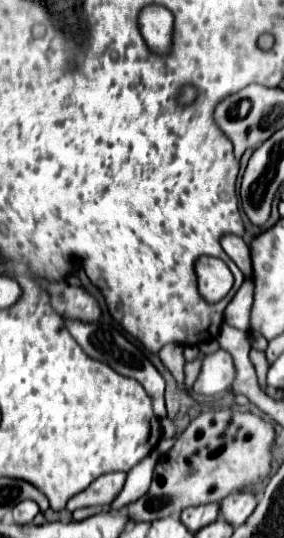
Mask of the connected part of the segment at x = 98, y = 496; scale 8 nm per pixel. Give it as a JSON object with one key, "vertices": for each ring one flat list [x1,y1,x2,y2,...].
{"vertices":[[124,472,102,474,86,490,82,490,74,498,70,498,66,510,74,512,74,510,86,508,86,506,108,506,114,500,114,496,122,490,124,480,126,480]]}

